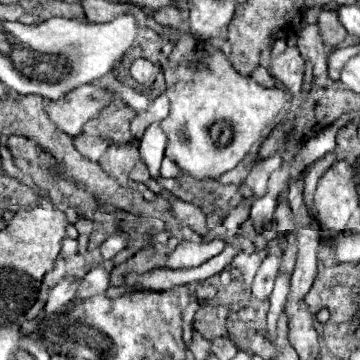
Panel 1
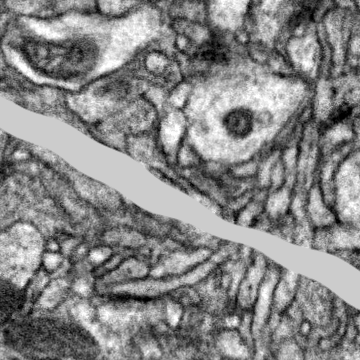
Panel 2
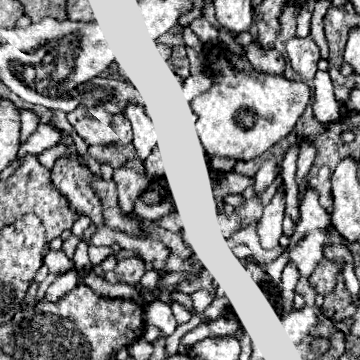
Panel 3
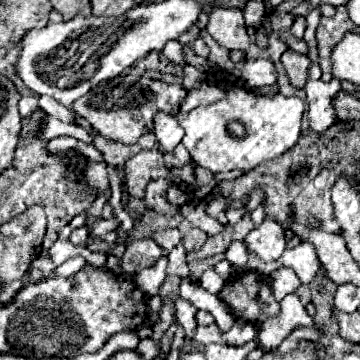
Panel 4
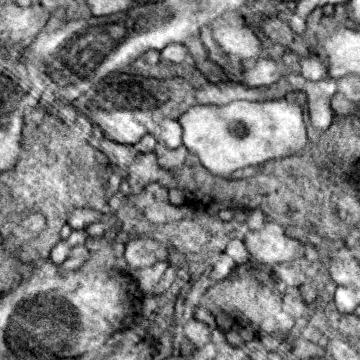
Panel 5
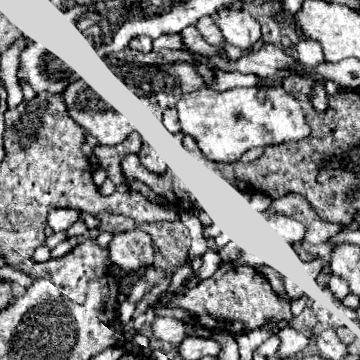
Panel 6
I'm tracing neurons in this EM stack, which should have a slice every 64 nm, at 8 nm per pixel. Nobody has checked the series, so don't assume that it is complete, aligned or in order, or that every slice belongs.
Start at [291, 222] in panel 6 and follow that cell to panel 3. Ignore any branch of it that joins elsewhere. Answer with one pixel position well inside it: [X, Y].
[271, 223]

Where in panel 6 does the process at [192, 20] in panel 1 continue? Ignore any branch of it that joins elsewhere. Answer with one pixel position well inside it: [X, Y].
[240, 27]

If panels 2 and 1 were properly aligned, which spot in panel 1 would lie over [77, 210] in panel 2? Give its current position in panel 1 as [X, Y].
[75, 194]

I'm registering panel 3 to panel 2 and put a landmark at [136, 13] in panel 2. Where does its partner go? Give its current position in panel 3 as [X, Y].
[145, 4]

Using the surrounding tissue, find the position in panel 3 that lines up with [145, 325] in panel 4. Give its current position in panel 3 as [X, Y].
[136, 338]

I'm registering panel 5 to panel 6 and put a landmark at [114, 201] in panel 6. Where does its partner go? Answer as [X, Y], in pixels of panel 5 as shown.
[128, 203]

